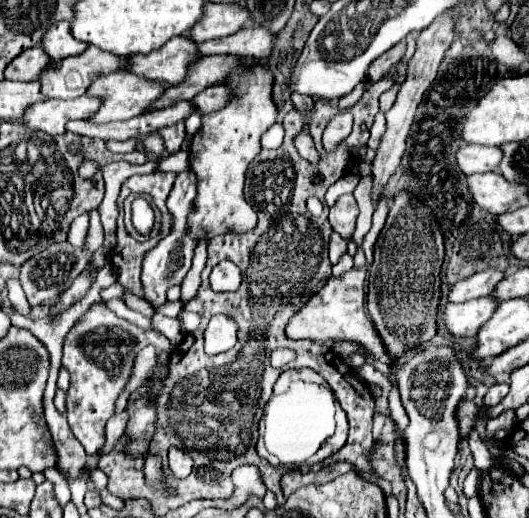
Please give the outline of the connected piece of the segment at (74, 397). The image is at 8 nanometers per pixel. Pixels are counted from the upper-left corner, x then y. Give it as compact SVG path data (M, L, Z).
M104 302L92 304L66 334L62 366L70 372L70 390L66 394L68 424L90 456L96 456L102 448L104 426L114 412L114 400L126 386L134 356L148 344L164 346L164 350L170 348L164 334L156 330L142 330L132 322L118 318Z

